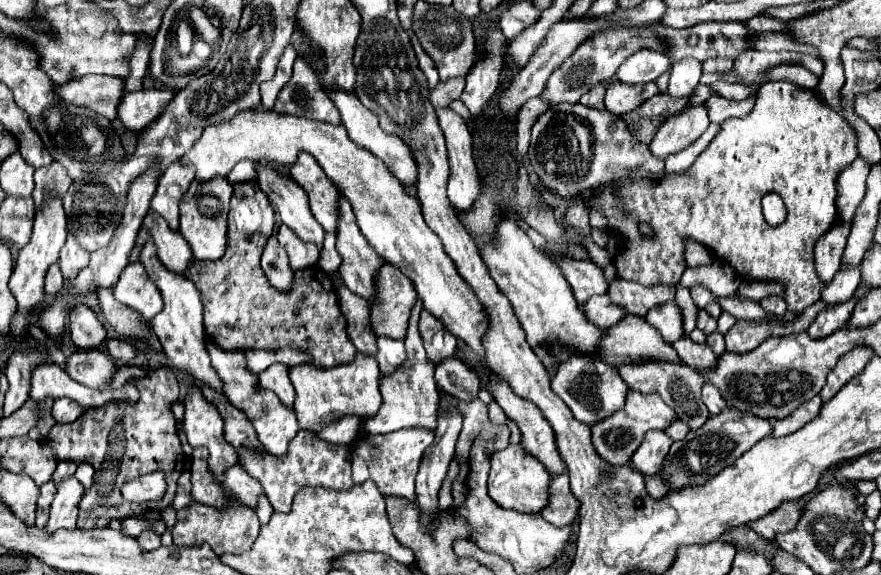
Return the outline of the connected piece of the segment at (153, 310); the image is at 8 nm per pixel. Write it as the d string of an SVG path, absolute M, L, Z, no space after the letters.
M140 262L128 264L124 268L118 282L112 286L112 294L118 302L130 306L146 320L152 320L164 306L156 284L148 278Z

